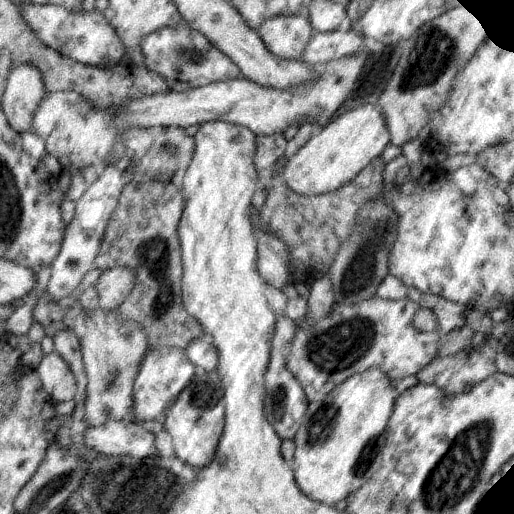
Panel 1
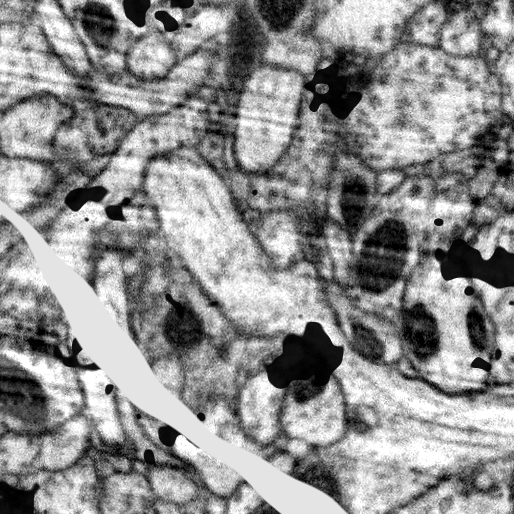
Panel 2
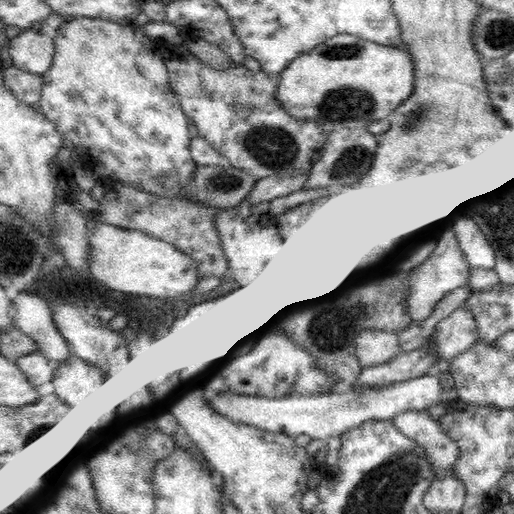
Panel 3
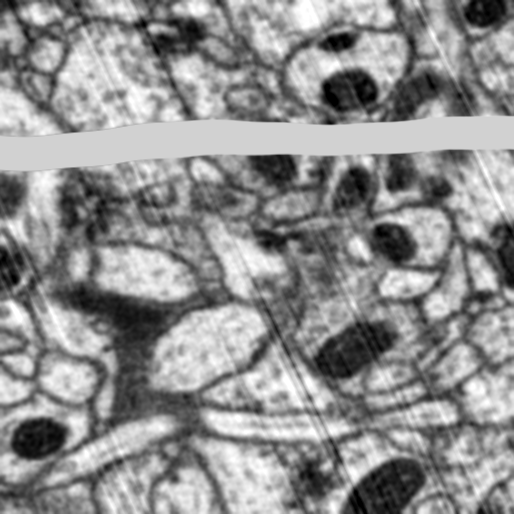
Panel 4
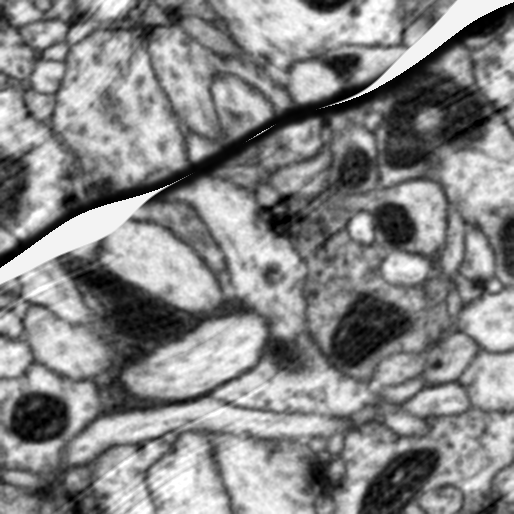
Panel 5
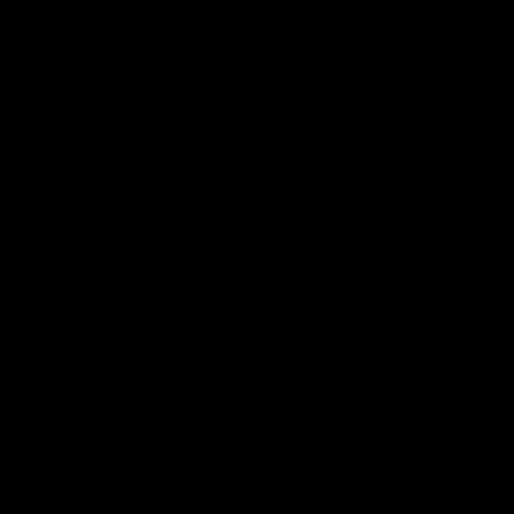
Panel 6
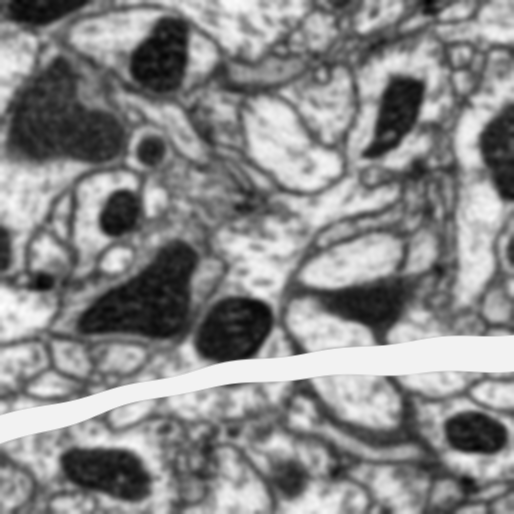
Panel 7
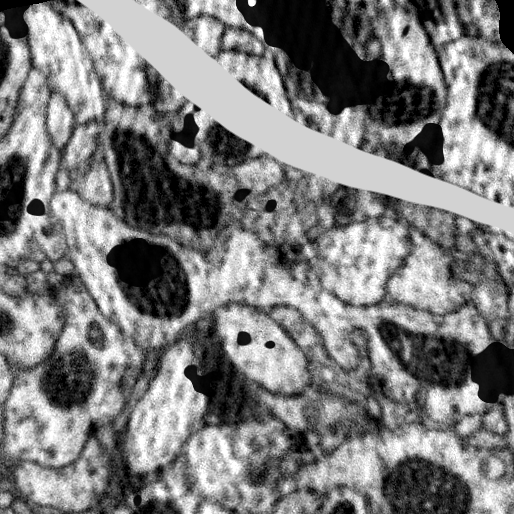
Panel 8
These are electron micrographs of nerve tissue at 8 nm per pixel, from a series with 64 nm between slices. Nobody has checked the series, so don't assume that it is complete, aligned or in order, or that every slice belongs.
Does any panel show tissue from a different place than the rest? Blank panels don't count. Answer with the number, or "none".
none

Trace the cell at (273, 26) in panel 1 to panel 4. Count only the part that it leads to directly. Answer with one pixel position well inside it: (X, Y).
(72, 381)

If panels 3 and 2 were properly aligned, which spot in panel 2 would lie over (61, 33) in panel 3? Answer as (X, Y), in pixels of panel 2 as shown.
(483, 62)

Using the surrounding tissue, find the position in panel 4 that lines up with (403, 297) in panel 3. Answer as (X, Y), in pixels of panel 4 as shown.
(413, 326)

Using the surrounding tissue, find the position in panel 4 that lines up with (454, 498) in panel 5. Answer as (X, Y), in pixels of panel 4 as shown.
(447, 510)

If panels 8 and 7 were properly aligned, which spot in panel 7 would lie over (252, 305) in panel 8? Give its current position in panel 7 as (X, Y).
(301, 254)

